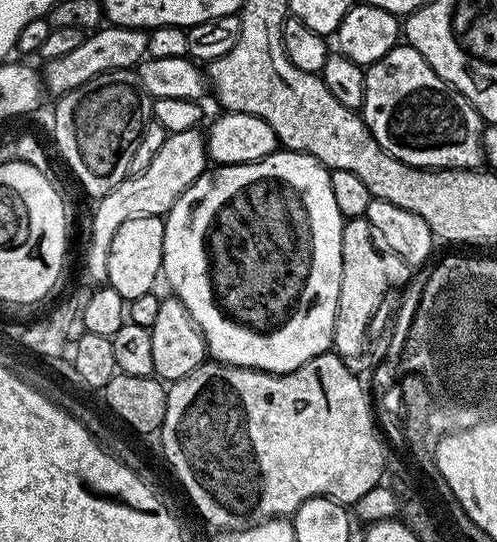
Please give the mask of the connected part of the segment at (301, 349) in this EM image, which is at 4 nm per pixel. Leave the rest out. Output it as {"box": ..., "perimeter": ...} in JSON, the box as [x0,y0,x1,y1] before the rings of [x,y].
{"box":[161,150,344,372],"perimeter":[[[279,150],[262,160],[250,164],[220,164],[200,174],[188,190],[176,198],[164,217],[164,254],[161,275],[170,283],[173,295],[186,307],[194,319],[195,326],[206,339],[207,353],[217,363],[228,364],[232,368],[252,368],[255,372],[294,372],[304,362],[320,354],[331,351],[336,326],[336,306],[340,298],[340,278],[342,277],[342,225],[344,218],[332,198],[330,172],[316,158],[303,152]]]}

